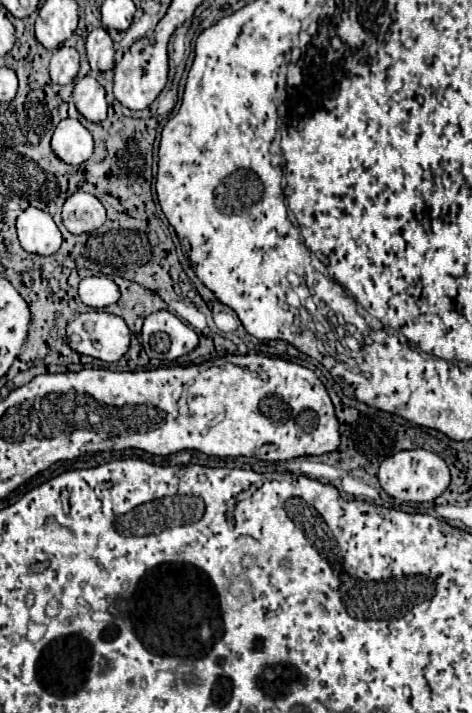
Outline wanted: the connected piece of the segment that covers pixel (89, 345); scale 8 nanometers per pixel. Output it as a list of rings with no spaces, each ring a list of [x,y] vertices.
[[[88,311],[68,323],[68,343],[82,355],[116,363],[130,347],[130,329],[118,315]]]

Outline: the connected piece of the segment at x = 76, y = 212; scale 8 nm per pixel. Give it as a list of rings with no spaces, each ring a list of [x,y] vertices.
[[[76,191],[70,195],[62,207],[62,223],[64,227],[74,233],[92,233],[106,221],[104,205],[90,193]]]

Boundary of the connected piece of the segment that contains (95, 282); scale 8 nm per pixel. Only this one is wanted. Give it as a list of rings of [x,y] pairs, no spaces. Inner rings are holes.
[[[91,276],[82,279],[78,286],[78,294],[84,305],[94,309],[104,309],[120,299],[118,285],[107,276]]]

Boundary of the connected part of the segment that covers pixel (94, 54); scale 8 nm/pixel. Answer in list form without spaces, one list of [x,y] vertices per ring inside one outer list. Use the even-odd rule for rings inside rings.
[[[98,27],[86,37],[86,55],[92,71],[110,71],[114,67],[114,43],[106,29]]]

